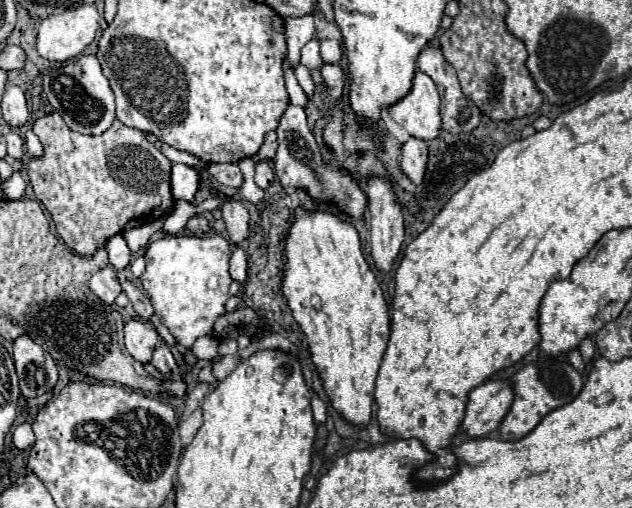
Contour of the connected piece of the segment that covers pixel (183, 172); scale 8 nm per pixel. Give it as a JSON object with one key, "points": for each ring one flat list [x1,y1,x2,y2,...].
{"points":[[173,164,173,174,171,174,171,190,173,198,177,200,195,200,195,194,199,190,201,174,187,164]]}

